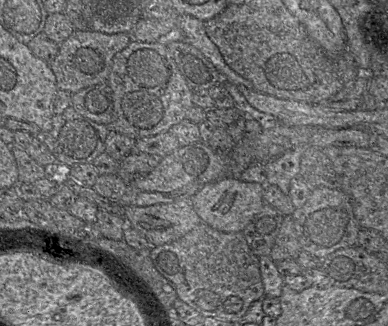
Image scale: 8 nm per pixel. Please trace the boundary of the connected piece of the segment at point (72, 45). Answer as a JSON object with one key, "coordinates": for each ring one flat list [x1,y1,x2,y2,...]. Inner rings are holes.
{"coordinates":[[74,30,59,44,58,54,49,64,57,88,74,94,84,88,107,83,114,55,127,47,131,40,129,33,106,34,92,30]]}

